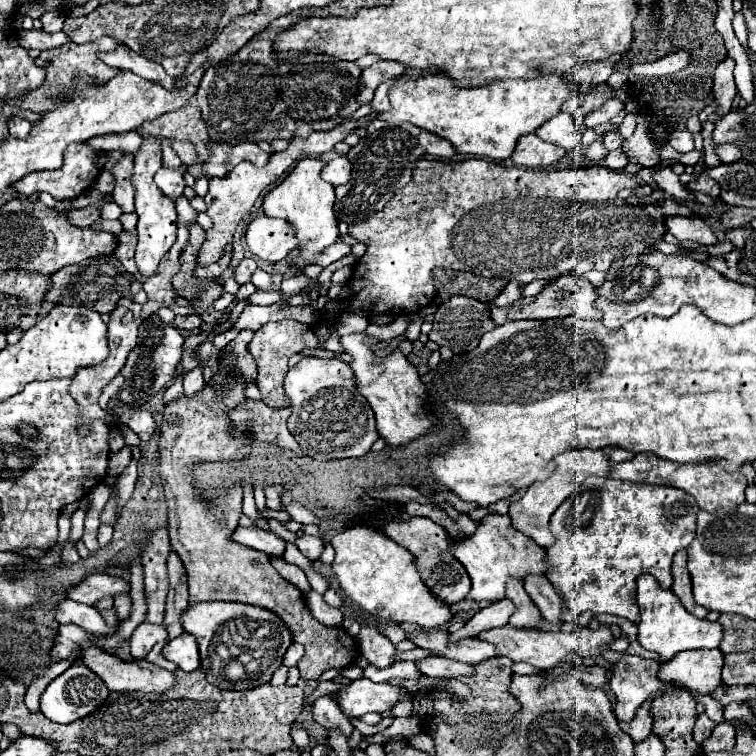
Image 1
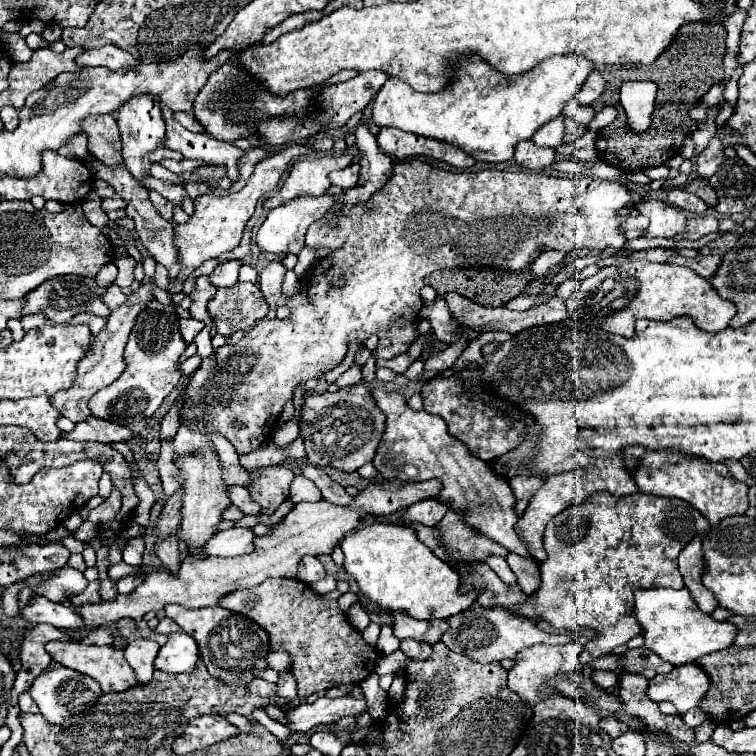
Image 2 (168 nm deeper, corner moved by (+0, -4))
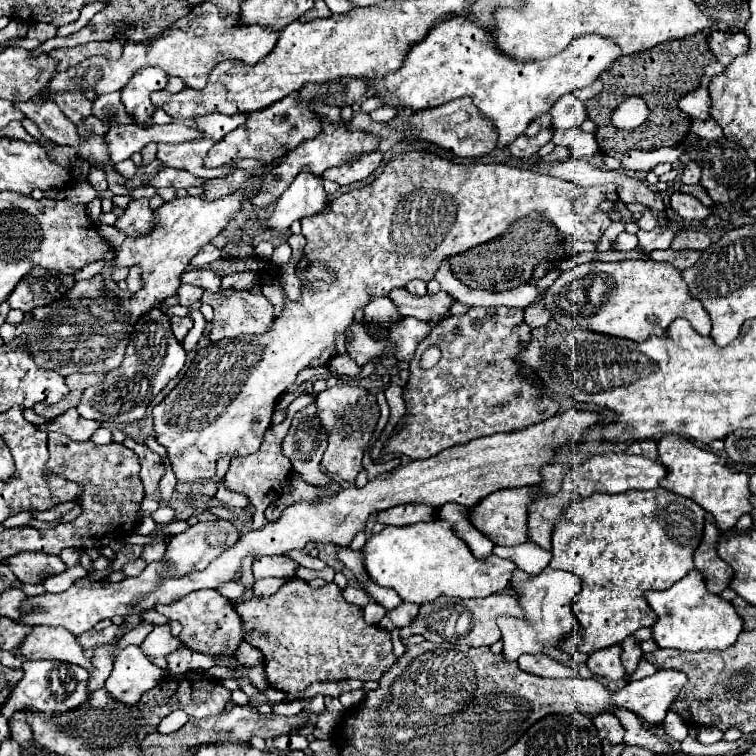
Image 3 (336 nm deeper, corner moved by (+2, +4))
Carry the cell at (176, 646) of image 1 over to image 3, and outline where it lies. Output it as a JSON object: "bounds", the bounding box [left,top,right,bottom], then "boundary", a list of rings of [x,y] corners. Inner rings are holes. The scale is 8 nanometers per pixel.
{"bounds":[141,624,183,668],"boundary":[[[169,624],[155,626],[141,644],[147,658],[151,658],[151,662],[159,668],[167,668],[167,654],[177,650],[179,646],[183,646],[183,642],[181,642],[181,638],[171,634]]]}

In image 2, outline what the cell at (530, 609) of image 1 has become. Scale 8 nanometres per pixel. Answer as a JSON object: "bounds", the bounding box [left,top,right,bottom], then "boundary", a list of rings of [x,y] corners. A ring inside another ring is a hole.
{"bounds":[485,556,515,584],"boundary":[[[489,556],[485,562],[489,564],[489,568],[491,568],[505,584],[515,584],[515,574],[513,574],[511,568],[507,566],[505,558],[501,558],[501,556]]]}

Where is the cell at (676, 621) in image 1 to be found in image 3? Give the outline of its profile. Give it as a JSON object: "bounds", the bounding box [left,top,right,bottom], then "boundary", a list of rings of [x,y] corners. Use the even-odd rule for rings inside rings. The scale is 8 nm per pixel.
{"bounds":[645,570,743,650],"boundary":[[[691,570],[685,578],[675,582],[667,590],[651,590],[645,592],[645,600],[651,610],[657,614],[653,630],[653,640],[659,648],[675,648],[675,650],[723,650],[731,646],[739,632],[743,630],[743,620],[735,612],[731,602],[721,600],[719,596],[707,594],[703,586],[703,576],[697,570]]]}

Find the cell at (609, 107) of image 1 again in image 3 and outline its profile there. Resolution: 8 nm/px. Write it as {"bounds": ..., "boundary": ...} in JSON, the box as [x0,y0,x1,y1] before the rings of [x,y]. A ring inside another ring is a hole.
{"bounds":[549,94,587,128],"boundary":[[[565,94],[565,96],[561,96],[561,98],[553,104],[553,108],[549,110],[549,114],[553,116],[553,128],[579,126],[579,124],[583,124],[583,120],[587,118],[585,104],[583,104],[575,94]]]}

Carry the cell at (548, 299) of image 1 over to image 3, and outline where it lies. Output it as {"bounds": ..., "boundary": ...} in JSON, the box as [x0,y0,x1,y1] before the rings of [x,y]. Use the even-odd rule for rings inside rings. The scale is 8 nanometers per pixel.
{"bounds":[389,290,455,322],"boundary":[[[393,290],[389,298],[397,304],[403,316],[413,316],[423,322],[443,320],[455,302],[455,298],[451,298],[443,290],[439,290],[437,294],[425,294],[425,296],[413,296],[407,290]]]}

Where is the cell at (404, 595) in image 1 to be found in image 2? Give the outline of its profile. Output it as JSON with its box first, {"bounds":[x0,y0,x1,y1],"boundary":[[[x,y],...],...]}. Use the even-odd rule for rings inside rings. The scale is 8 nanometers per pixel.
{"bounds":[341,524,483,620],"boundary":[[[371,524],[357,532],[347,534],[341,540],[341,550],[345,552],[345,570],[353,576],[361,592],[377,602],[385,612],[405,612],[417,620],[449,618],[467,610],[483,590],[471,590],[461,594],[459,574],[439,560],[409,526],[393,524]]]}

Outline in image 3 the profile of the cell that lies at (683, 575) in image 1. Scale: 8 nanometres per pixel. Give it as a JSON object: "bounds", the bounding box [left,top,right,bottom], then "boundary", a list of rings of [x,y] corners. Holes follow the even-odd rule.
{"bounds":[693,514,733,594],"boundary":[[[707,514],[703,538],[693,554],[693,562],[695,562],[695,570],[699,570],[703,574],[707,592],[711,592],[711,594],[721,594],[729,586],[729,580],[733,574],[731,566],[727,566],[727,562],[721,560],[715,552],[717,538],[719,538],[719,530],[715,526],[715,520],[711,514]]]}

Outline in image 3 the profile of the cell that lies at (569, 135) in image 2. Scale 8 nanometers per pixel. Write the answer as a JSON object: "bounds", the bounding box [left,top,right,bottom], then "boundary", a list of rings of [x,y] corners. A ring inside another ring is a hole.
{"bounds":[553,128,597,158],"boundary":[[[569,128],[569,130],[555,130],[553,132],[553,142],[557,146],[567,146],[575,158],[583,156],[593,156],[597,154],[597,142],[595,136],[583,132],[581,128]]]}

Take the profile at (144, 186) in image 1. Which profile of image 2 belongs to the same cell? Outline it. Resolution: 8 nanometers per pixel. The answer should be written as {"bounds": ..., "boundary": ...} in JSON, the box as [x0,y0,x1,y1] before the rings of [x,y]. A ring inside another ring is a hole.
{"bounds":[117,96,165,180],"boundary":[[[149,96],[131,98],[117,112],[117,124],[119,124],[119,132],[121,132],[121,142],[123,142],[121,154],[123,154],[125,166],[137,180],[149,176],[149,166],[151,166],[149,152],[155,150],[163,142],[163,136],[165,136],[165,122],[161,116],[161,108],[157,106],[157,98],[149,98]]]}

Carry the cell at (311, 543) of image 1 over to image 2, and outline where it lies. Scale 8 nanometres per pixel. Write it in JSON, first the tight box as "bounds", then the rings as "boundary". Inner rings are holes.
{"bounds":[297,556,325,584],"boundary":[[[303,556],[299,564],[297,578],[303,580],[303,582],[307,582],[307,584],[313,584],[313,582],[325,578],[325,568],[319,562],[319,558],[315,558],[315,556]]]}

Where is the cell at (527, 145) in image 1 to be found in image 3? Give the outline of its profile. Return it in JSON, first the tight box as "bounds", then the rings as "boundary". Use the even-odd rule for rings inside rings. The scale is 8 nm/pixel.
{"bounds":[511,130,553,158],"boundary":[[[541,130],[537,136],[533,138],[527,138],[527,136],[519,136],[511,146],[511,154],[517,156],[517,158],[531,158],[533,154],[539,152],[541,146],[545,146],[547,142],[551,142],[551,136],[553,136],[553,130]]]}

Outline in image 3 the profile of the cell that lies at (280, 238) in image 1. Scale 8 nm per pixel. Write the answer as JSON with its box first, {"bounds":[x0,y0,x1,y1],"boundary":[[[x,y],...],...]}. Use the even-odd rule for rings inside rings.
{"bounds":[267,170,329,234],"boundary":[[[303,170],[303,174],[297,174],[293,184],[277,200],[277,206],[267,220],[267,228],[285,234],[295,220],[319,214],[327,202],[329,196],[323,188],[323,180]]]}

